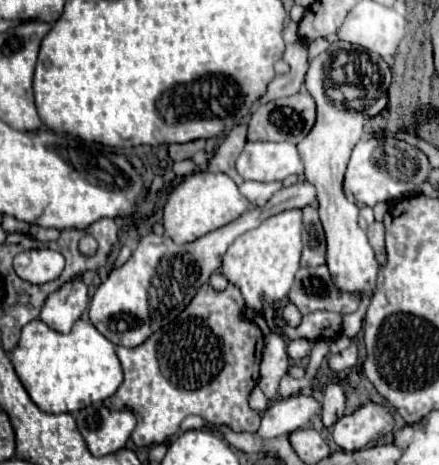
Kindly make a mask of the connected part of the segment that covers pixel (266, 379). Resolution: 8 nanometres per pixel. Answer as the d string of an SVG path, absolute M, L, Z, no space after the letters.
M272 333L266 337L266 345L262 351L262 363L260 363L260 381L258 387L264 391L268 399L278 397L278 385L280 379L288 373L290 359L286 355L286 341Z

